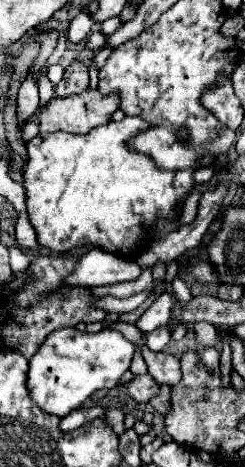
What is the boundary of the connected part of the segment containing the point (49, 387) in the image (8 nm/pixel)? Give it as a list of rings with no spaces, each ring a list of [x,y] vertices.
[[[77,328],[55,330],[45,346],[29,360],[27,390],[31,400],[45,412],[67,416],[77,410],[95,390],[113,388],[133,358],[133,344],[117,330],[87,332]]]

